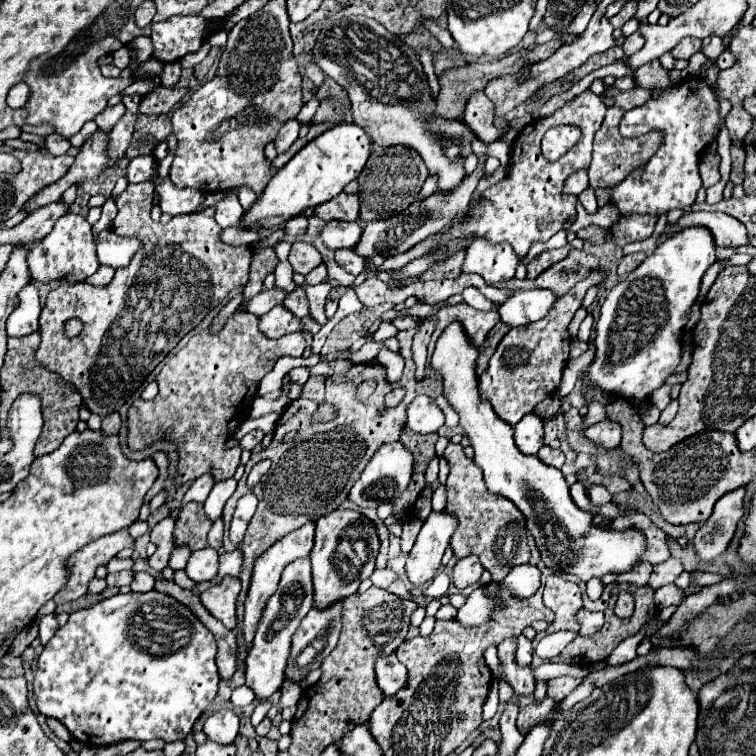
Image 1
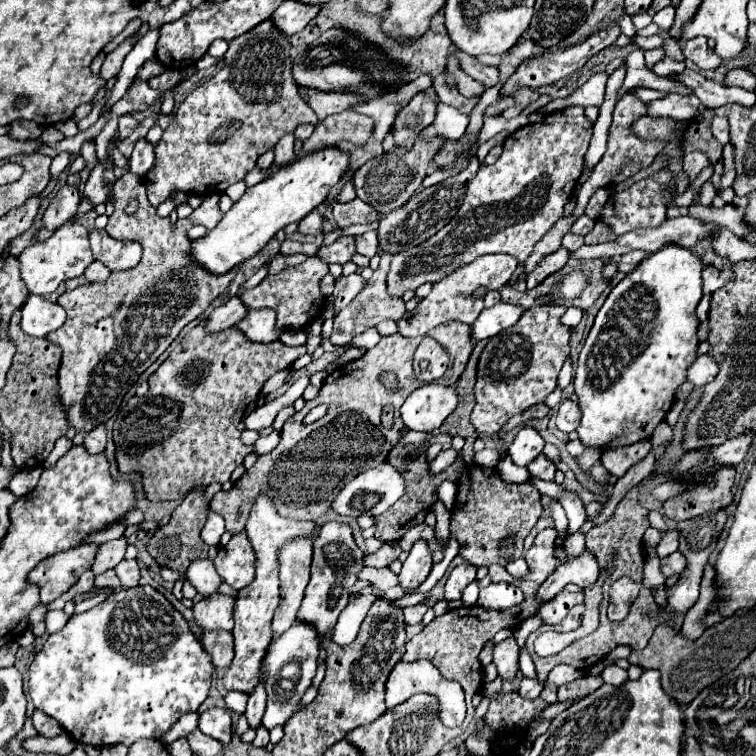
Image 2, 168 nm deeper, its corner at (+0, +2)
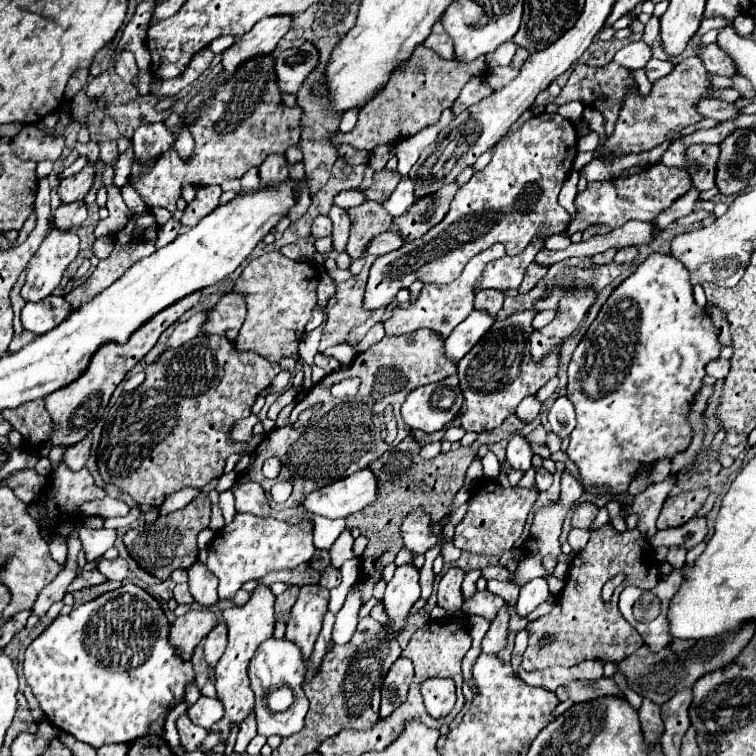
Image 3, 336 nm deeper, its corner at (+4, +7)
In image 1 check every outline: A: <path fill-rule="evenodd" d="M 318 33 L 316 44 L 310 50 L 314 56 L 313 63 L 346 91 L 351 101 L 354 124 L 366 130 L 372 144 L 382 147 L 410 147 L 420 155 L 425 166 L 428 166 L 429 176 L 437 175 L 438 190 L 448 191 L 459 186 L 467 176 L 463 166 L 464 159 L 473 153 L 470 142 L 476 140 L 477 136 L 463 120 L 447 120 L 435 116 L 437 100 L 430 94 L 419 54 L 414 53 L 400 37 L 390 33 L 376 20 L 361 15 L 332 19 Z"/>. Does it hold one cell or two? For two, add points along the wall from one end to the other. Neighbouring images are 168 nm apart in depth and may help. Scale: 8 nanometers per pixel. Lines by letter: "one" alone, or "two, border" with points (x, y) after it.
A: one

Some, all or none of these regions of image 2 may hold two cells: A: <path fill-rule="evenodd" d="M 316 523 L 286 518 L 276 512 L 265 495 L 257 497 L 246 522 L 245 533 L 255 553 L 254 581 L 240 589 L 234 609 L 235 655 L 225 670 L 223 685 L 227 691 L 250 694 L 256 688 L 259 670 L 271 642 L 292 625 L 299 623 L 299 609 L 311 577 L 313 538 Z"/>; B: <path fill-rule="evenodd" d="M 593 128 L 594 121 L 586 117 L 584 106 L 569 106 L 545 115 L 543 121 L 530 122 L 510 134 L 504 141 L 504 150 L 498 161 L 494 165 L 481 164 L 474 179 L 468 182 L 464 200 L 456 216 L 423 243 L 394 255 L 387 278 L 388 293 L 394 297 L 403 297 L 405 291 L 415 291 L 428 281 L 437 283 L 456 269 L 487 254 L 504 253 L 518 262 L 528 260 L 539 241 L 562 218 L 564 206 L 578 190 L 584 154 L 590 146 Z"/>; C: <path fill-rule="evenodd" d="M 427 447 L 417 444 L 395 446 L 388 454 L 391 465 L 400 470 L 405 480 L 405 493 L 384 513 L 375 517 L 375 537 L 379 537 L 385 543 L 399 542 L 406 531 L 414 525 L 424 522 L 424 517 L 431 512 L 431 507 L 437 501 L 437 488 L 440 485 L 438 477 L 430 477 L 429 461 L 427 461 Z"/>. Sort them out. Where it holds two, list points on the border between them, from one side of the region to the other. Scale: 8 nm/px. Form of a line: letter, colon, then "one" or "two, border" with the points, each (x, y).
A: two, border (311, 537), (298, 537), (288, 542), (278, 553), (279, 600), (270, 624), (271, 641)
B: one
C: one

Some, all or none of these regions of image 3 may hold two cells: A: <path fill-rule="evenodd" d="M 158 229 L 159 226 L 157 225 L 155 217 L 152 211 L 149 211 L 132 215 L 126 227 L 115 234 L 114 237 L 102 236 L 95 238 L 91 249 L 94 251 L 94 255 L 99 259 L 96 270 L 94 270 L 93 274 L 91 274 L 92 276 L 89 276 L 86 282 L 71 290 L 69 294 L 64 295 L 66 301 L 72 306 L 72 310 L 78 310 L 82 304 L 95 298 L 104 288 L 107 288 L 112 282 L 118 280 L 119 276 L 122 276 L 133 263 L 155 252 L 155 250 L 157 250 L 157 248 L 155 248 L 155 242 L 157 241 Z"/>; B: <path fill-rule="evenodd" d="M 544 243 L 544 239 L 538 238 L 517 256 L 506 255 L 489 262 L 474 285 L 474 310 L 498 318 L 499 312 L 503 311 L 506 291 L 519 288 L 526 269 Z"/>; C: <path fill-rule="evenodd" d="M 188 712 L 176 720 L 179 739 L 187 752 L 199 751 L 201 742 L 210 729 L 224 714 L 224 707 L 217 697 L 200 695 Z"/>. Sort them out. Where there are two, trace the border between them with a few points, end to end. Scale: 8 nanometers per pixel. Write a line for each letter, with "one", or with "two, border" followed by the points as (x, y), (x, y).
A: two, border (112, 238), (111, 253), (99, 260)
B: two, border (475, 293), (487, 288), (499, 289), (504, 293)
C: two, border (187, 713), (186, 715), (190, 720), (207, 729)

